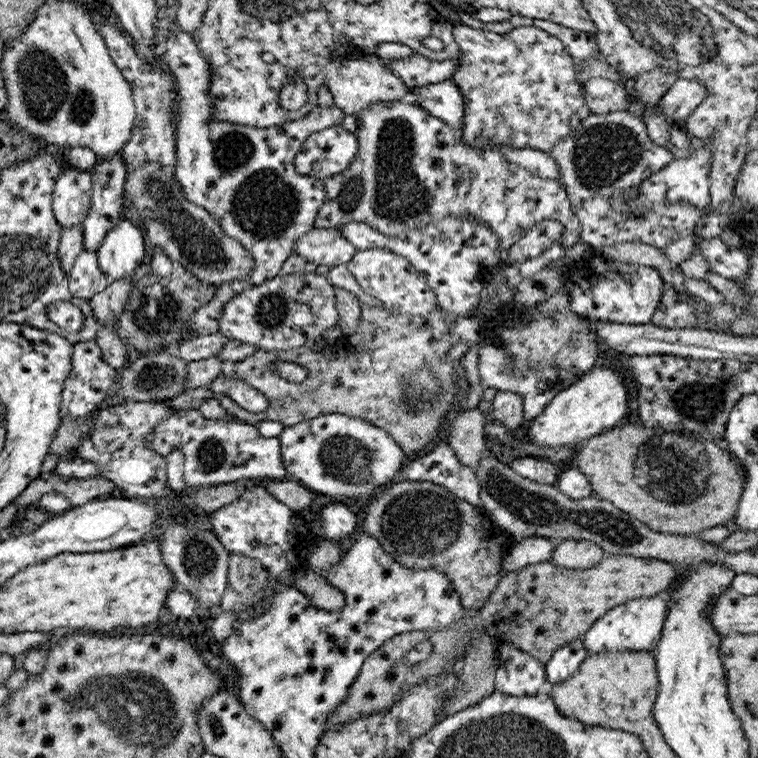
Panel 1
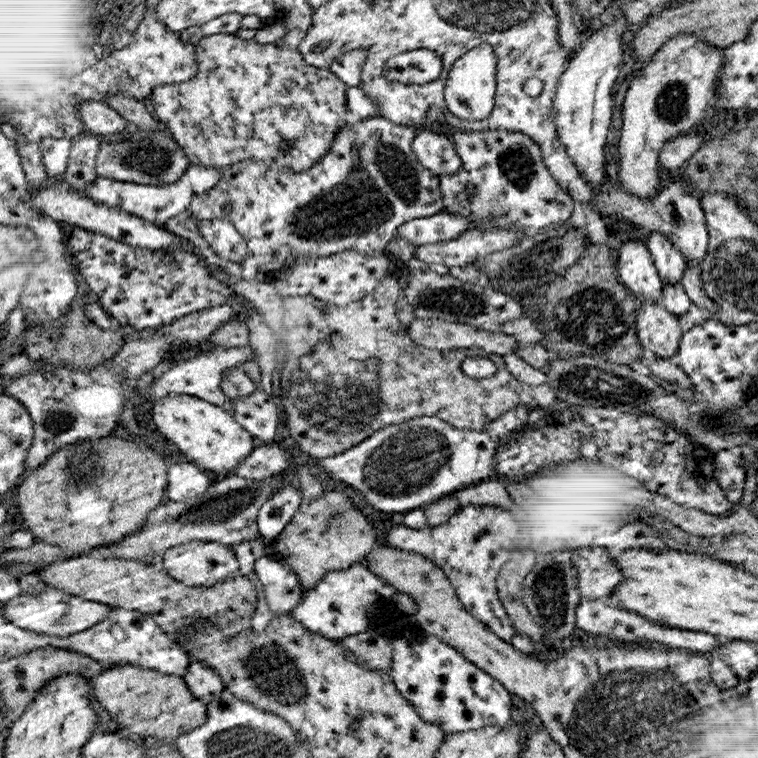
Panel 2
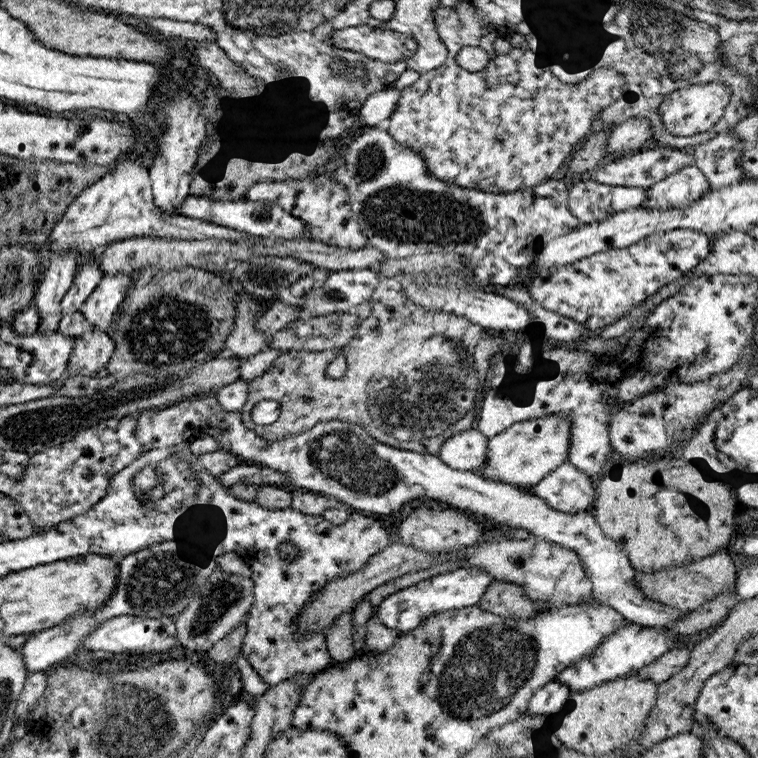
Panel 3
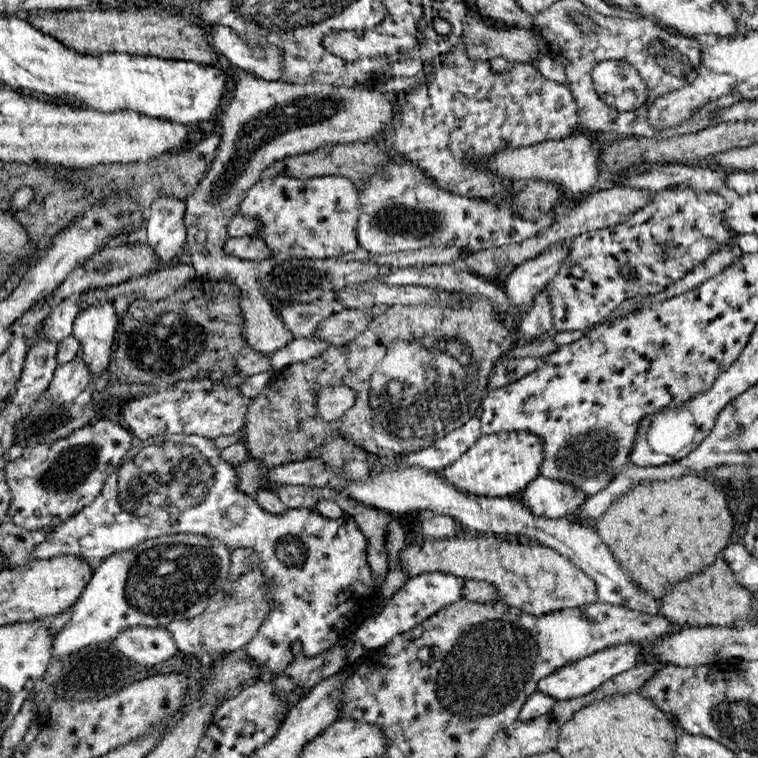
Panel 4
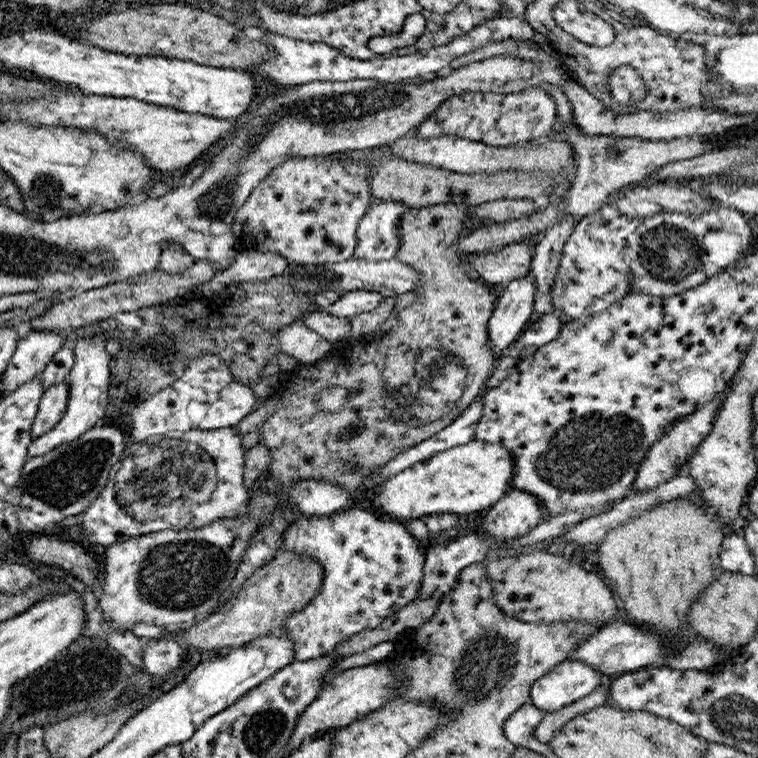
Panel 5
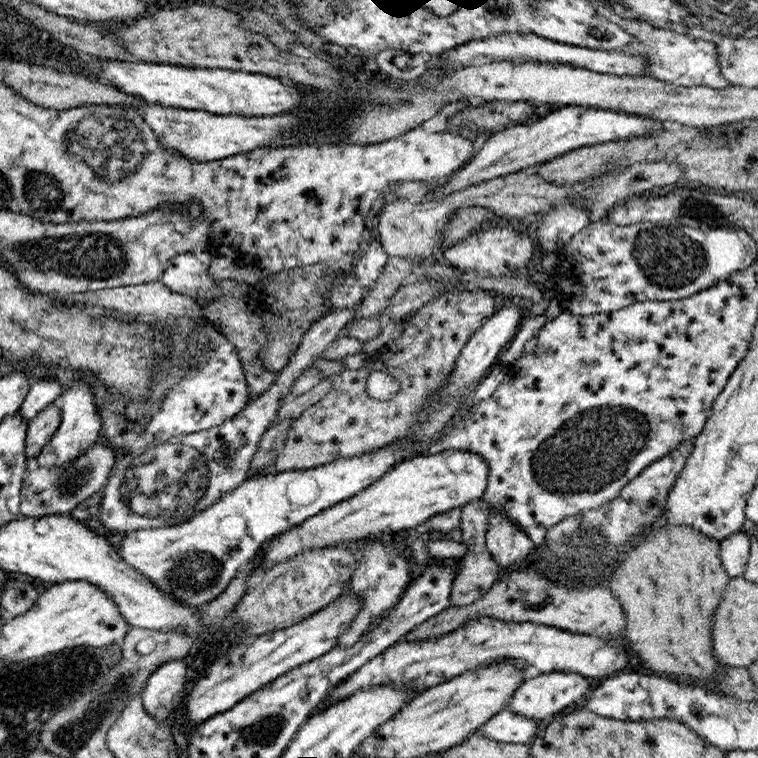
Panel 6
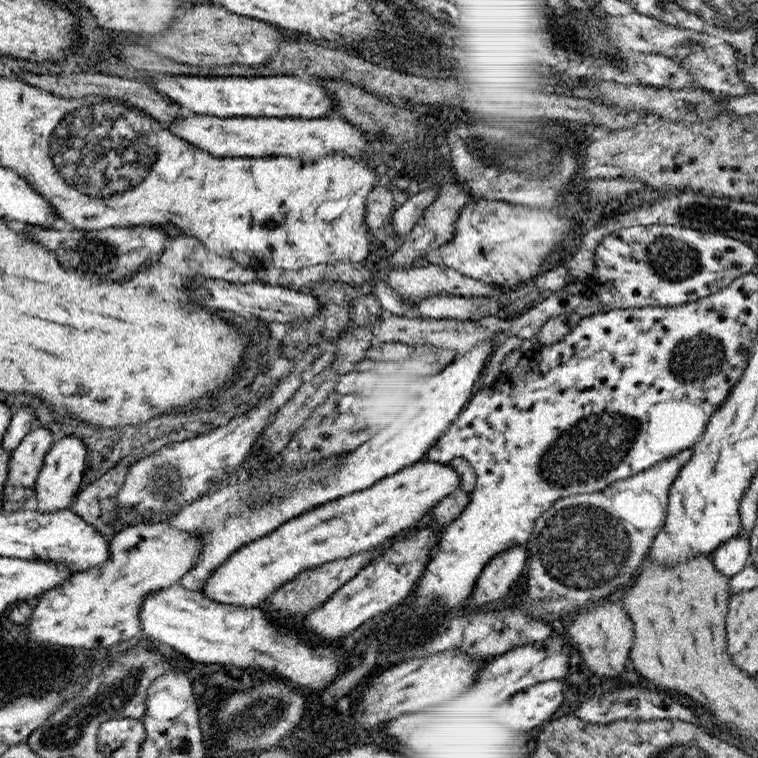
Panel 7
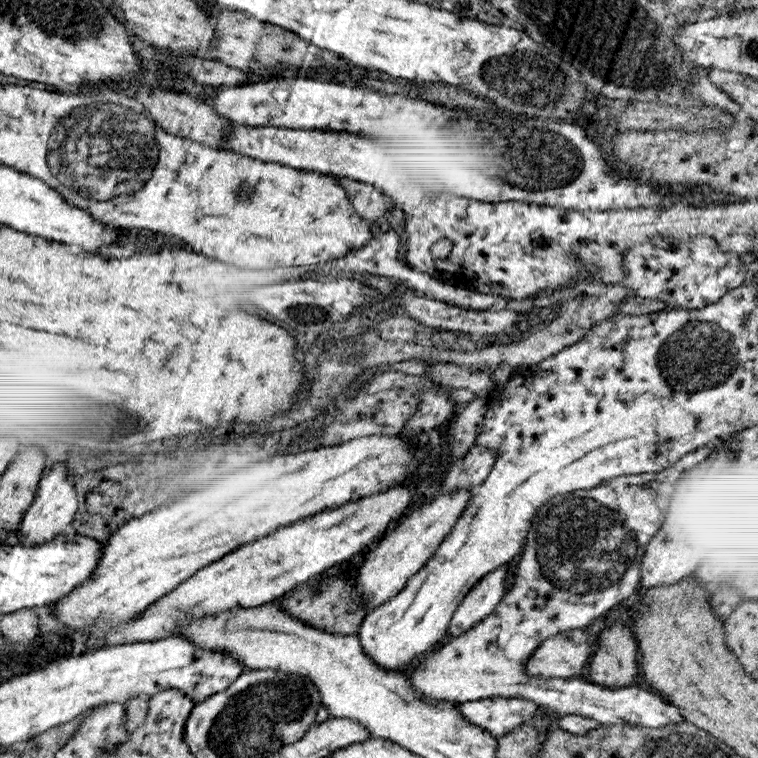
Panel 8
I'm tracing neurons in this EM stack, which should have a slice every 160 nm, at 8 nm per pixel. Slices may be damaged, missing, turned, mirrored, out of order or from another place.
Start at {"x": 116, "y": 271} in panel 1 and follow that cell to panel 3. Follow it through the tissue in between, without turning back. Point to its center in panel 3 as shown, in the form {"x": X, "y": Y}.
{"x": 106, "y": 299}

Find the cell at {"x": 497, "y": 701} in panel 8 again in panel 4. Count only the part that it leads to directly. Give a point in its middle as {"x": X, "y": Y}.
{"x": 584, "y": 676}

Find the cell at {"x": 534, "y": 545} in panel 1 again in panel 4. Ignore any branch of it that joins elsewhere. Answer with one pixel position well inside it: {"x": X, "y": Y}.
{"x": 422, "y": 595}

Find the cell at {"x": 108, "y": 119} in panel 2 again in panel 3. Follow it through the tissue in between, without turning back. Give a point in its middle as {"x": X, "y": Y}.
{"x": 630, "y": 135}

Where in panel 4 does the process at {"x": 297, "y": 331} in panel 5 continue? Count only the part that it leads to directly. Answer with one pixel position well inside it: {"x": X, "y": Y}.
{"x": 265, "y": 121}

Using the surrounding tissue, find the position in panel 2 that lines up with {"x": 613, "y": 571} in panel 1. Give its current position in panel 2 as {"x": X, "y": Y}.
{"x": 144, "y": 571}

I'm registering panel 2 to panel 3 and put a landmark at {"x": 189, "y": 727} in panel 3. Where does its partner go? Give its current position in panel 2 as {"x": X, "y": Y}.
{"x": 568, "y": 727}

